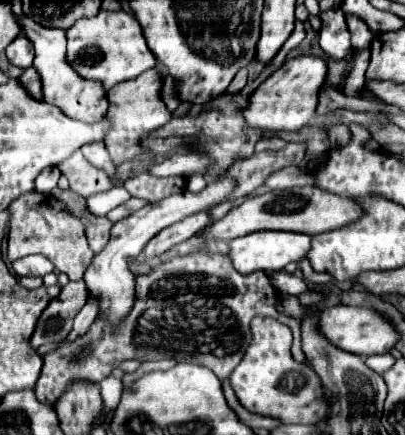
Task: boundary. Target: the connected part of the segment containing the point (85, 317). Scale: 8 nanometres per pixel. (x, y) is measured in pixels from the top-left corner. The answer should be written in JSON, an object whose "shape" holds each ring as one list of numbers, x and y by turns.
{"shape":[[91,297,91,301,77,313,77,317,79,317,79,321,73,325,73,331,69,333,67,341,75,341,75,337,81,337,83,333,87,333,87,329,91,327,91,323,97,317,97,299]]}

